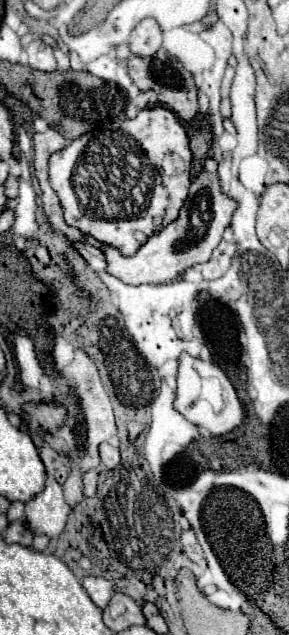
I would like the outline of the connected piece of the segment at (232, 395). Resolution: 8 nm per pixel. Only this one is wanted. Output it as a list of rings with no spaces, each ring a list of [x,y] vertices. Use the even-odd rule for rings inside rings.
[[[188,353],[180,355],[178,369],[178,389],[176,389],[176,411],[180,411],[190,423],[198,427],[206,427],[212,435],[224,435],[238,427],[244,419],[244,407],[238,401],[236,389],[226,377],[226,373],[212,361],[196,359]]]

